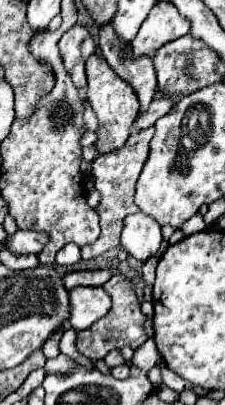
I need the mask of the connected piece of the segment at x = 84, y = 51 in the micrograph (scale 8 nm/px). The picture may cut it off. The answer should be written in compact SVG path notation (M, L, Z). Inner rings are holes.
M75 24L69 32L65 32L59 40L59 52L63 58L63 66L67 70L67 74L71 76L73 84L77 88L87 86L85 80L85 60L95 54L95 42L91 38L91 34Z

